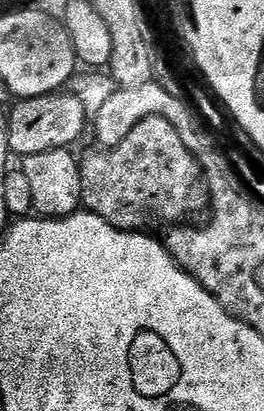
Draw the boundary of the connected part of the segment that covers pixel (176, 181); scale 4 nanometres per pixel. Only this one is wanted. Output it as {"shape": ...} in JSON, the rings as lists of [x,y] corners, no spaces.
{"shape":[[[147,118],[122,144],[92,154],[80,162],[82,206],[119,230],[143,231],[159,222],[180,224],[191,214],[209,209],[204,170],[190,152],[181,127],[165,118]]]}

